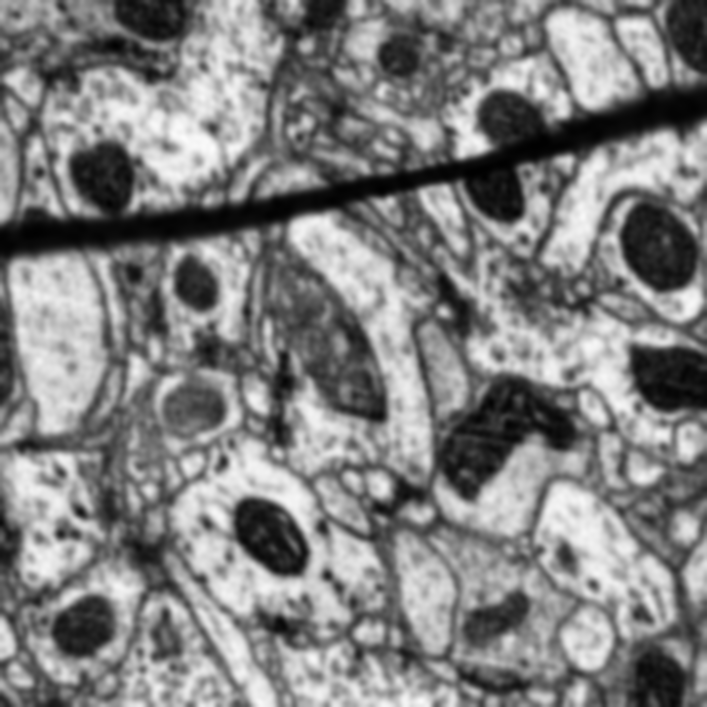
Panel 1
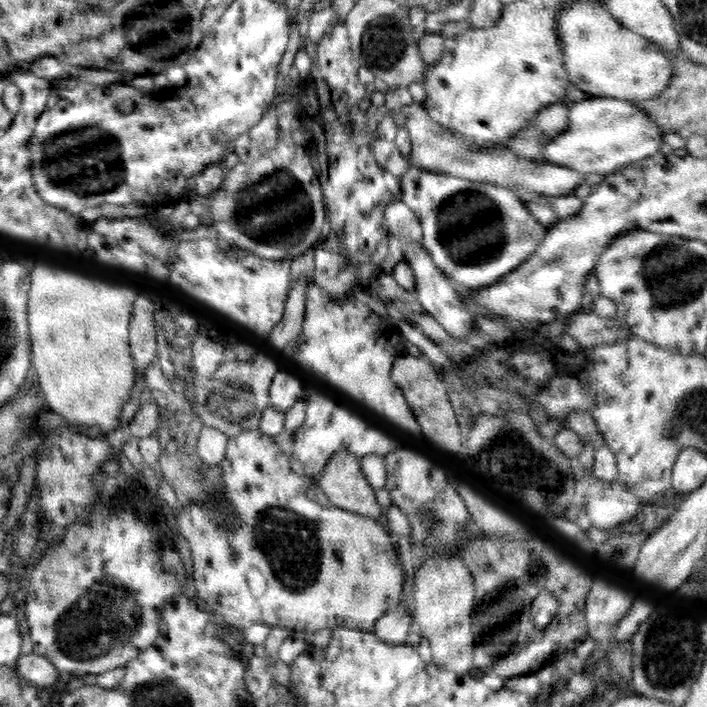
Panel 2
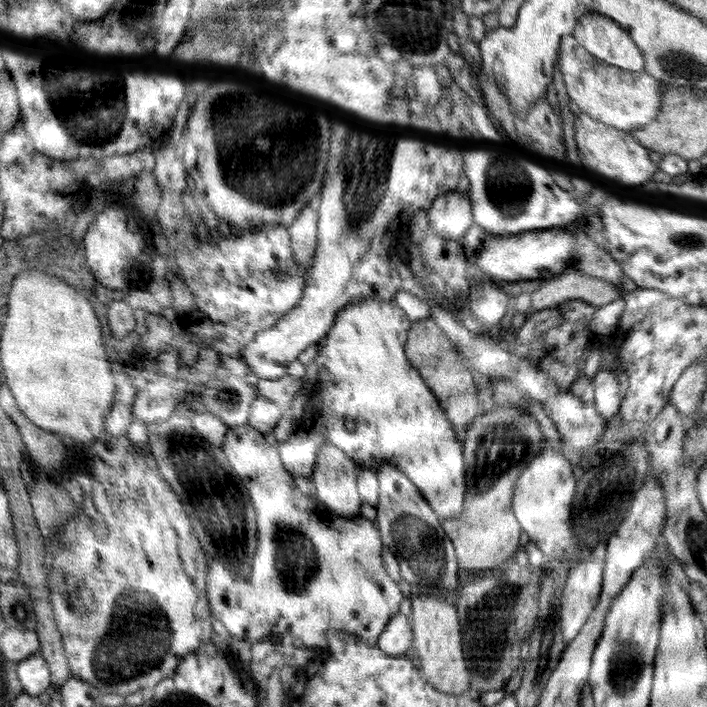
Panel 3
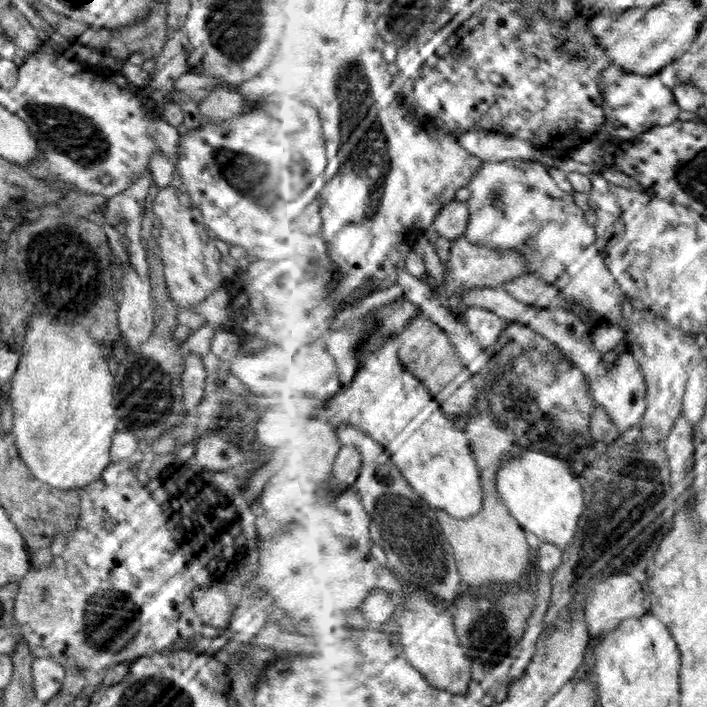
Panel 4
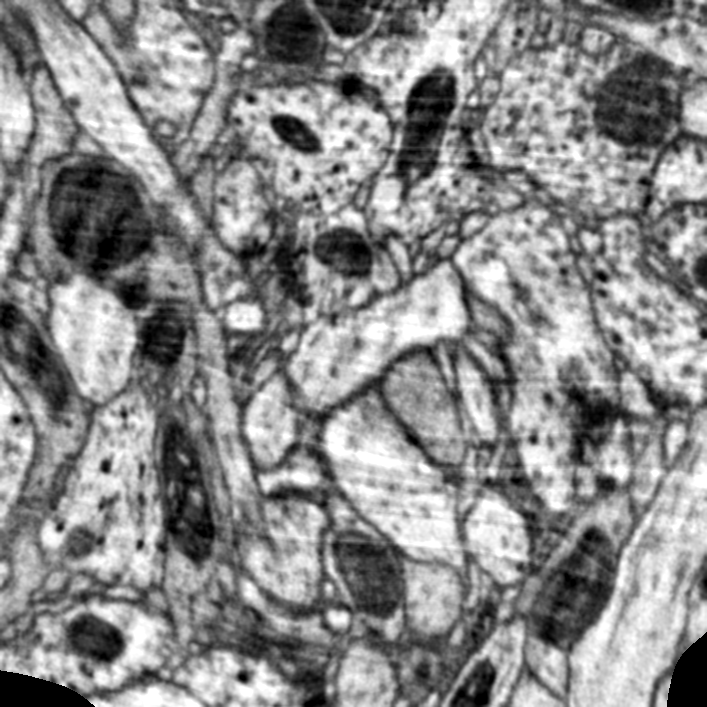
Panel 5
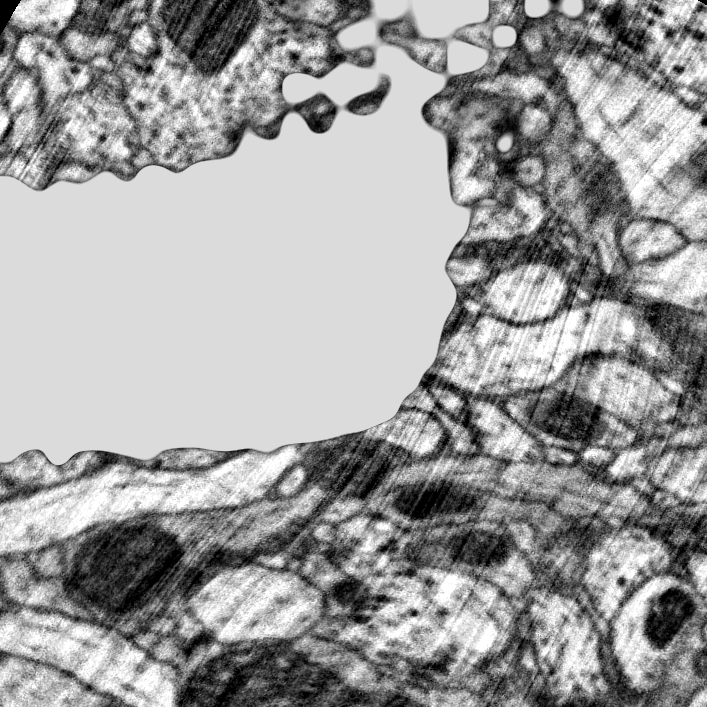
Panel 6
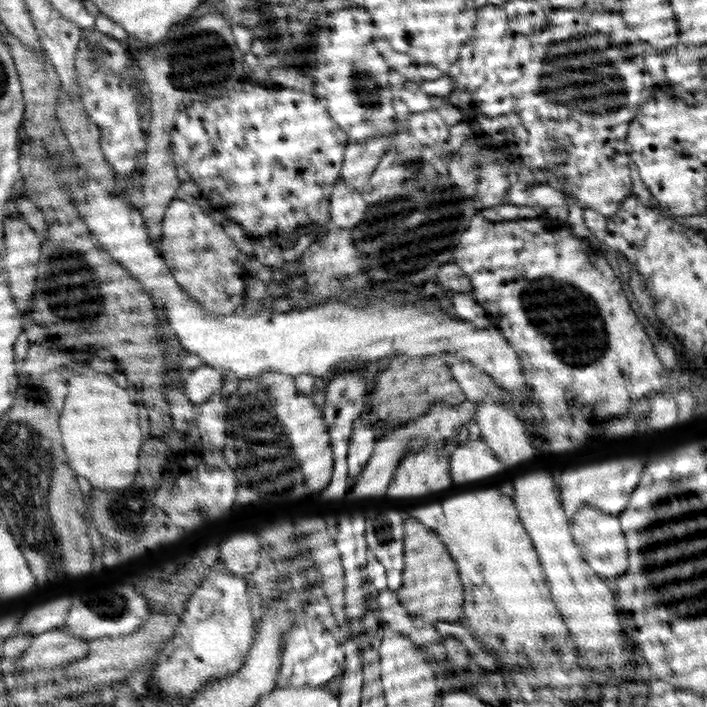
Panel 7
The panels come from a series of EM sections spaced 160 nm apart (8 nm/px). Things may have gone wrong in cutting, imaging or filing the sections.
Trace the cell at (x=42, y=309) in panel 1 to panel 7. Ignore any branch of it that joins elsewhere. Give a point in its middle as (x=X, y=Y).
(x=101, y=427)

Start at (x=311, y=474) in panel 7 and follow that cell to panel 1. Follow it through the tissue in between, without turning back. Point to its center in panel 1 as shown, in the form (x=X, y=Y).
(x=341, y=505)

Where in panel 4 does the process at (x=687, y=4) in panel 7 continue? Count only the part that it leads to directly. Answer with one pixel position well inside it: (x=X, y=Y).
(x=643, y=41)

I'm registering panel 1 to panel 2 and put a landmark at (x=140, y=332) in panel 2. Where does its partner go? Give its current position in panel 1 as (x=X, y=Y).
(x=118, y=346)

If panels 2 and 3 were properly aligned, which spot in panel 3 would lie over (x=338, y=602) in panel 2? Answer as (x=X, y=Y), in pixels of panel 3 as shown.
(x=339, y=618)

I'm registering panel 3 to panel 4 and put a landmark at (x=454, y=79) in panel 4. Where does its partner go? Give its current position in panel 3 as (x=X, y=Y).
(x=464, y=98)

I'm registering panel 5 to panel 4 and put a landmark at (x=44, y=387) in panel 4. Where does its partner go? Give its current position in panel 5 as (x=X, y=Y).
(x=71, y=308)

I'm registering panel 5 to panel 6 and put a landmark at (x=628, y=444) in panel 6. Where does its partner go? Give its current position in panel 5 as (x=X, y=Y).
(x=368, y=637)

